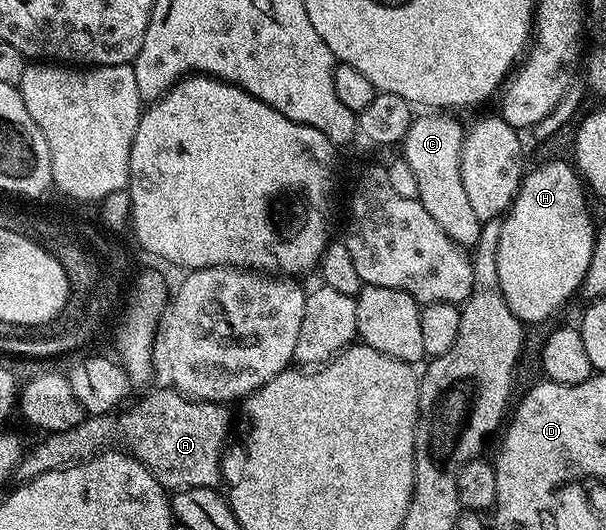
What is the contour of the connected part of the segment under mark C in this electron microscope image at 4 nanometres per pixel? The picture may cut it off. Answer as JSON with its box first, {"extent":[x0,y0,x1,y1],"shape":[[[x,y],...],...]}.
{"extent":[402,113,481,249],"shape":[[[420,113],[413,118],[402,144],[402,158],[410,165],[418,181],[420,203],[442,225],[449,237],[465,249],[475,247],[480,240],[481,219],[474,214],[466,189],[462,186],[460,151],[464,148],[465,124],[451,119],[448,113]]]}

